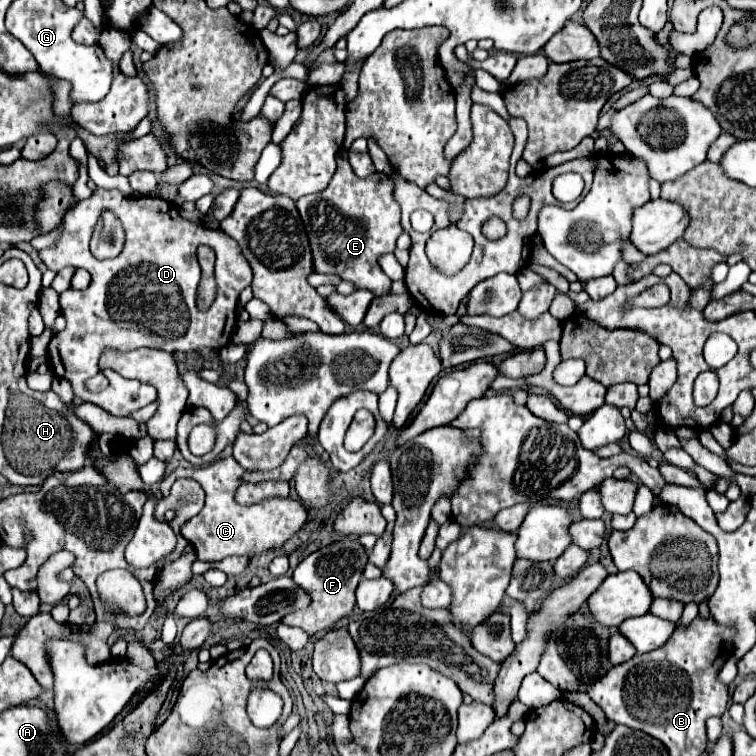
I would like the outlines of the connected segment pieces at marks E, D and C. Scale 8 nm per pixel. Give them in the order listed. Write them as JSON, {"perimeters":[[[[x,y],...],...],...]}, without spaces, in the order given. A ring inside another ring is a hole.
{"perimeters":[[[[342,147],[336,157],[338,169],[332,183],[316,195],[306,195],[296,201],[300,205],[300,217],[308,233],[312,263],[316,273],[338,275],[342,281],[352,283],[356,289],[366,289],[374,295],[390,293],[392,281],[380,269],[378,257],[392,253],[396,239],[402,233],[400,227],[400,207],[394,199],[394,179],[384,173],[372,173],[368,177],[358,177],[350,163],[348,150]]],[[[96,189],[92,197],[80,201],[76,207],[66,211],[62,233],[52,245],[52,253],[60,255],[62,265],[74,265],[90,271],[92,283],[84,291],[68,289],[62,291],[60,297],[60,313],[66,319],[66,329],[52,337],[48,345],[48,363],[54,375],[60,377],[60,365],[64,367],[62,377],[72,385],[74,395],[82,399],[84,403],[94,403],[102,409],[106,409],[110,415],[116,417],[128,417],[132,411],[146,407],[156,399],[156,389],[148,383],[142,383],[134,379],[124,379],[118,377],[116,371],[112,369],[100,369],[98,359],[104,349],[116,349],[116,351],[132,351],[138,347],[154,347],[154,349],[166,349],[166,351],[196,351],[200,347],[210,347],[210,349],[222,349],[230,343],[232,331],[236,329],[236,307],[238,307],[238,295],[244,287],[252,283],[252,269],[248,261],[244,259],[242,251],[238,245],[232,241],[232,238],[226,235],[222,230],[214,231],[202,229],[196,223],[188,223],[178,215],[178,207],[170,201],[164,199],[152,199],[152,197],[122,197],[120,191],[112,189]],[[104,211],[114,211],[118,219],[122,221],[126,229],[126,245],[124,251],[112,259],[112,261],[98,261],[90,249],[84,245],[88,243],[92,235],[92,227],[96,225],[96,219]],[[198,245],[208,245],[216,253],[216,283],[218,283],[218,295],[212,307],[202,313],[196,309],[196,287],[200,281],[200,265],[196,259]],[[102,373],[108,379],[108,387],[102,393],[88,393],[84,387],[84,379],[90,379],[94,375]]],[[[224,457],[210,463],[208,467],[178,467],[174,471],[168,471],[160,483],[160,487],[172,487],[176,479],[188,477],[198,481],[204,489],[206,505],[196,517],[188,519],[182,525],[182,535],[190,541],[200,561],[220,561],[230,555],[254,557],[266,549],[282,547],[306,523],[306,509],[294,499],[268,499],[252,507],[238,505],[234,501],[234,491],[238,489],[242,475],[244,469],[236,463],[236,459]]]]}

